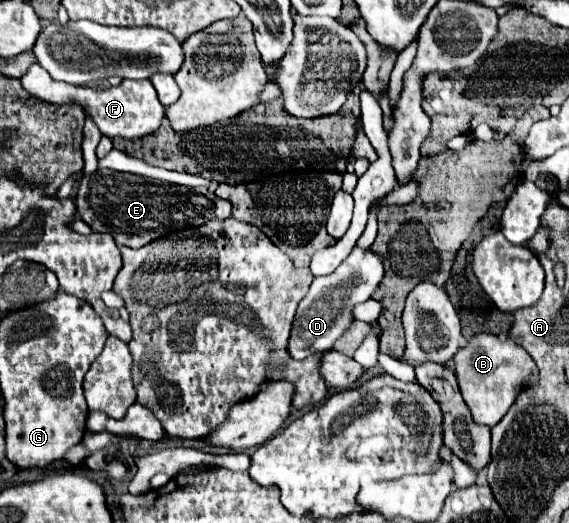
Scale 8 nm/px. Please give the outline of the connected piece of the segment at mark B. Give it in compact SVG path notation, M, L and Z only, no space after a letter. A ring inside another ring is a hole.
M493 333L473 335L467 341L467 345L455 353L453 367L463 399L471 409L473 421L487 427L493 427L503 419L503 415L515 403L517 395L529 385L531 377L533 385L539 381L539 369L533 357L511 335L493 335Z

